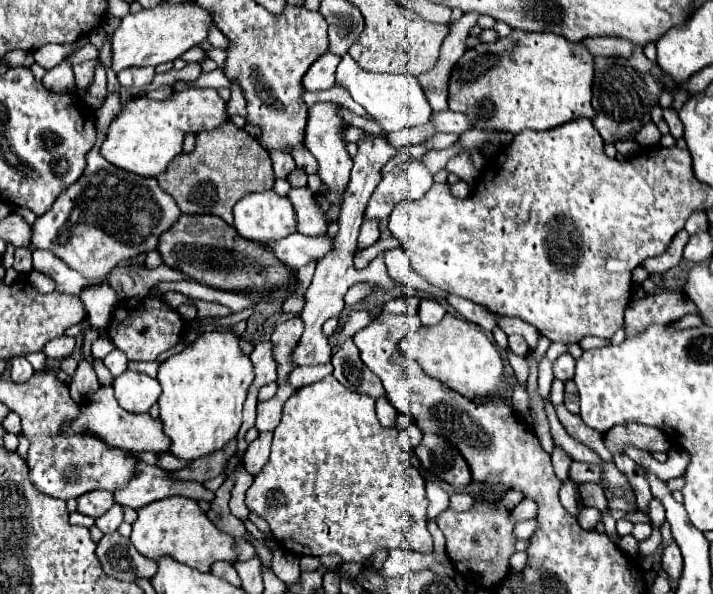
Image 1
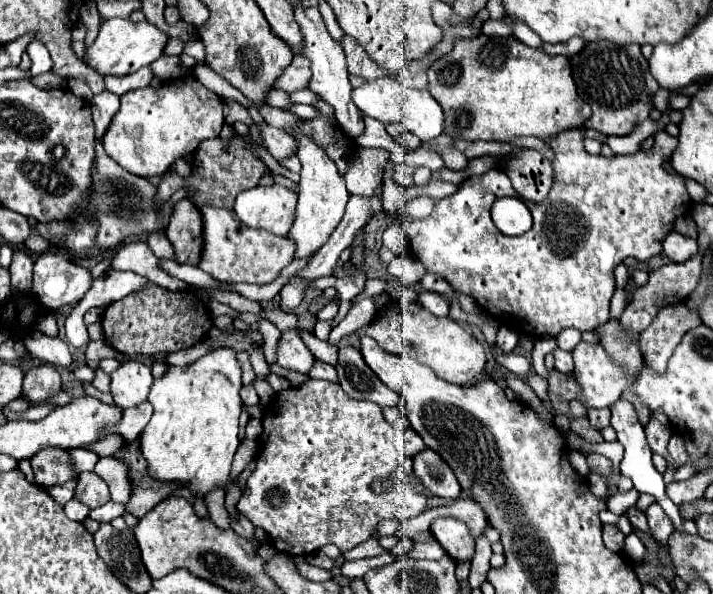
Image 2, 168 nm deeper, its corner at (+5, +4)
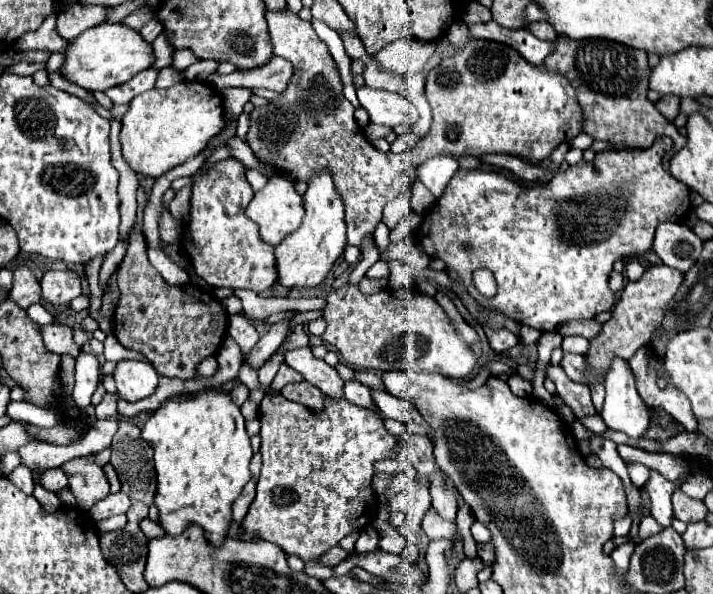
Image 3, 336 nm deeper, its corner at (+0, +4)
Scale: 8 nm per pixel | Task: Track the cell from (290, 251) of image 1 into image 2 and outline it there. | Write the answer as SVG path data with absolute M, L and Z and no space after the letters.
M197 207L203 215L203 253L197 263L199 269L209 273L221 283L271 283L283 267L293 261L295 245L287 237L271 235L263 229L247 227L233 211L215 207Z

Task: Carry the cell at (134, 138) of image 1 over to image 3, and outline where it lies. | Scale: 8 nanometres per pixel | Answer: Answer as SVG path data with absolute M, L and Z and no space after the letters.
M182 81L170 89L150 89L130 101L128 113L122 117L122 131L120 131L120 143L122 143L122 155L128 161L128 165L134 169L134 173L142 173L148 177L160 177L166 171L170 171L176 165L186 163L188 159L196 157L206 149L206 143L218 135L224 129L224 107L222 107L222 95L208 85L206 81Z

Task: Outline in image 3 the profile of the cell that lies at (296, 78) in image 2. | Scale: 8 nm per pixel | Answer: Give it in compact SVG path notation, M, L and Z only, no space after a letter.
M274 57L268 65L254 71L234 71L230 74L213 73L206 83L214 89L221 90L228 87L243 87L251 89L270 89L282 93L294 75L294 67L290 61L282 57Z

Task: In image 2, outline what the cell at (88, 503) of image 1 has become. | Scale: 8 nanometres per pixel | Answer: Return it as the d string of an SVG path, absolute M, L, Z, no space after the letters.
M81 473L75 489L75 499L85 503L89 509L95 509L109 501L109 489L101 477L95 473Z

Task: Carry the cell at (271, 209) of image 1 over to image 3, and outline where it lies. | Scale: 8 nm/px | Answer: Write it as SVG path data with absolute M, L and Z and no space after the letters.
M274 175L264 189L254 193L246 215L258 223L260 237L276 247L288 233L298 229L302 221L302 197L296 193L294 183Z

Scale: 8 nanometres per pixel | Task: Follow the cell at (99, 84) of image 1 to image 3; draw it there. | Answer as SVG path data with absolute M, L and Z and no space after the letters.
M50 15L36 31L26 33L22 39L18 39L18 49L22 51L58 51L62 53L70 45L68 39L60 37L56 31L56 15Z

